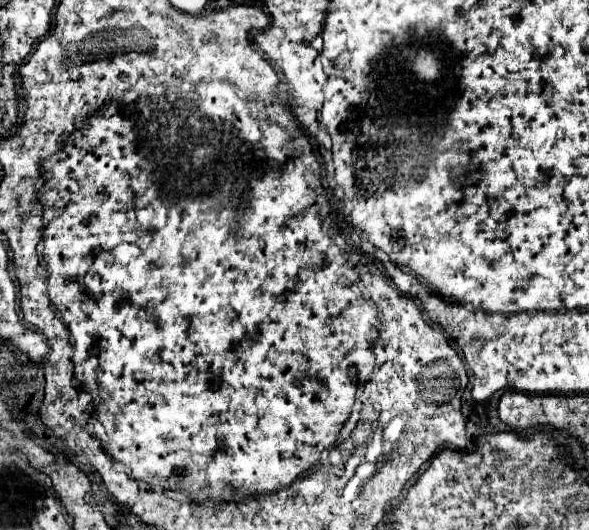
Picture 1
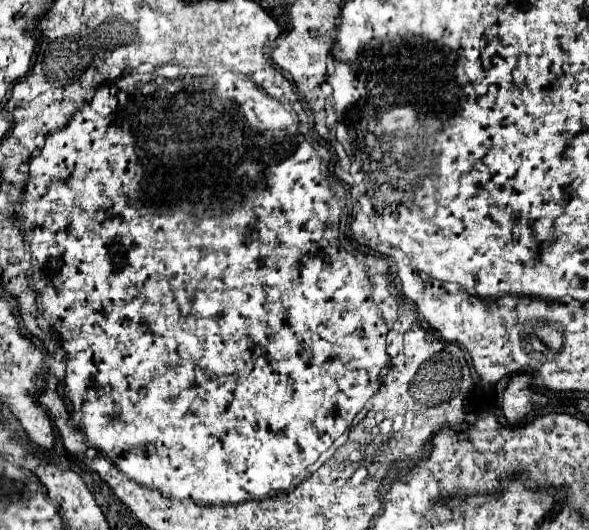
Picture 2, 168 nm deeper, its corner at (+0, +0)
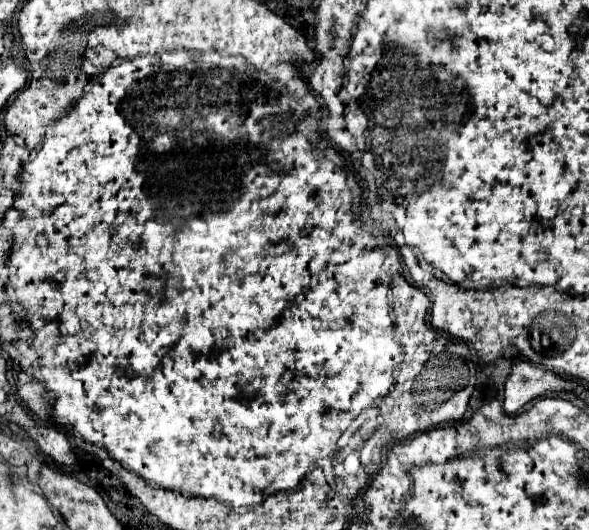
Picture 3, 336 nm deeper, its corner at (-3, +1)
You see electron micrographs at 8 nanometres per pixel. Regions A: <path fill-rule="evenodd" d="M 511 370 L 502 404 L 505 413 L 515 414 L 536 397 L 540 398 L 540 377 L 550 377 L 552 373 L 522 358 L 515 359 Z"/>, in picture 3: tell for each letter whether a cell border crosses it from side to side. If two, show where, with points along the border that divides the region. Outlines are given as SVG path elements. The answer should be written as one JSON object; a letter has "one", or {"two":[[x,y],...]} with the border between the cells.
{"A":"one"}

